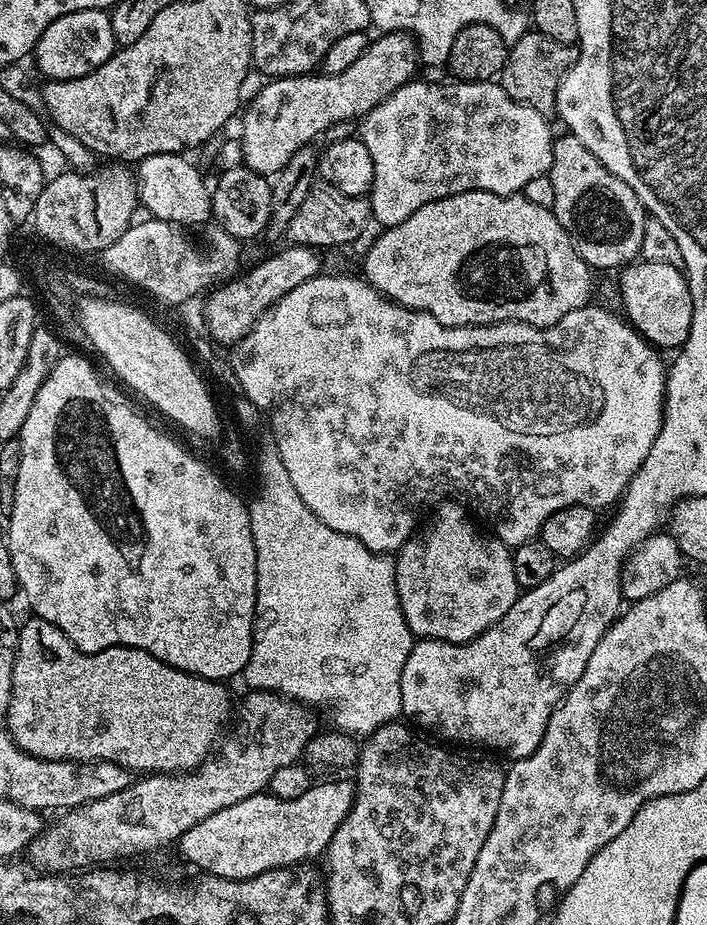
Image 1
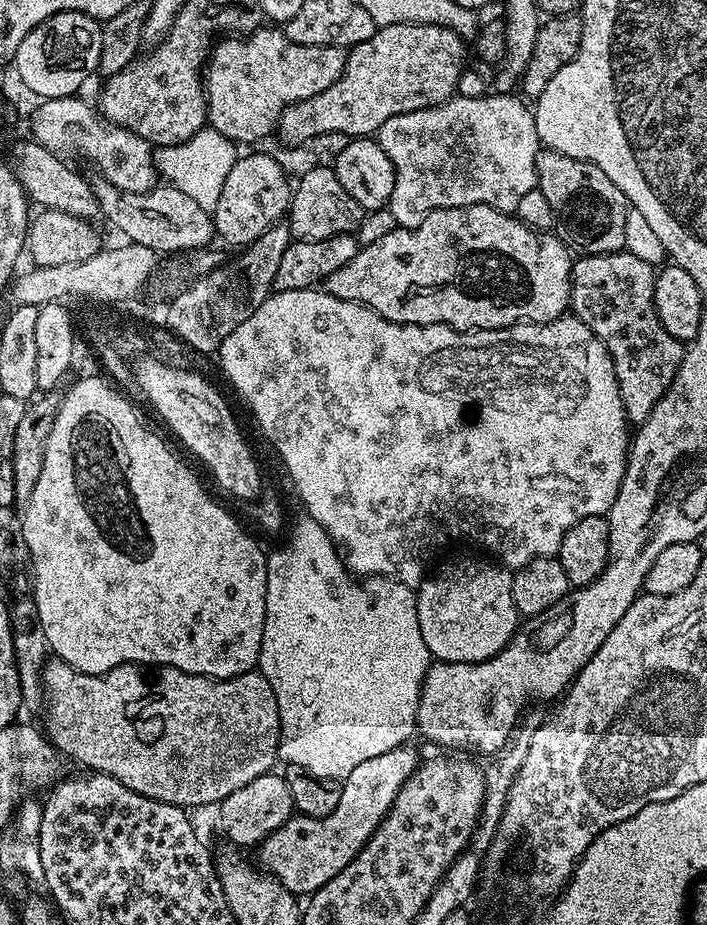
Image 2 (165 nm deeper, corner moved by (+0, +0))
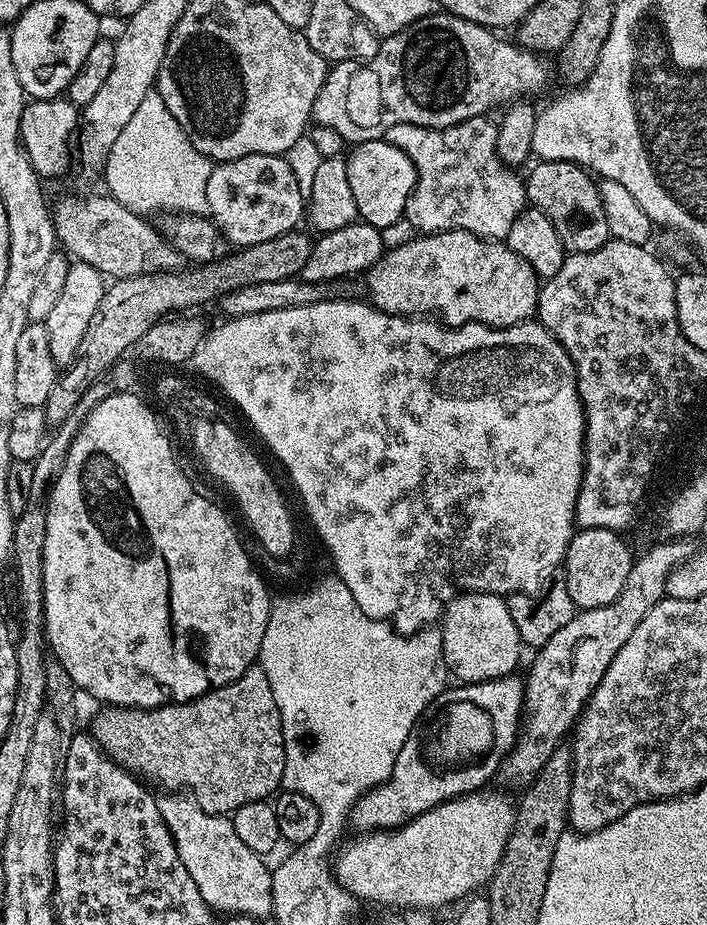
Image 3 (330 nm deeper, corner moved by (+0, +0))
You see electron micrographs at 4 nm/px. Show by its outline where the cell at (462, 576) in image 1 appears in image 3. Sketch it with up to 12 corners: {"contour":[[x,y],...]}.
{"contour":[[461,592],[439,621],[453,677],[481,684],[520,664],[505,597]]}

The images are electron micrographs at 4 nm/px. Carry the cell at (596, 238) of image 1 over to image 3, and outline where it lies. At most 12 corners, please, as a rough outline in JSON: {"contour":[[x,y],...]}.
{"contour":[[579,164],[527,169],[527,203],[569,253],[610,237],[599,183]]}

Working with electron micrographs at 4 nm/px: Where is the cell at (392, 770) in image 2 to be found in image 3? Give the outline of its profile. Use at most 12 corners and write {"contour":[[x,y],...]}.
{"contour":[[524,680],[449,687],[351,827],[478,792],[522,731]]}

